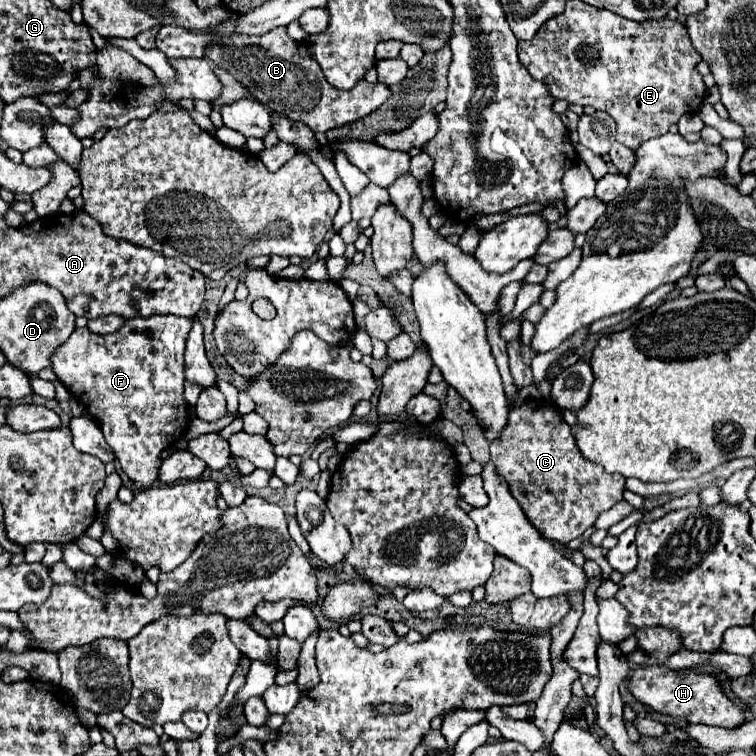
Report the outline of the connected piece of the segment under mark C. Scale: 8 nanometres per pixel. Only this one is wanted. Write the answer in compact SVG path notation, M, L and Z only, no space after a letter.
M525 400L513 408L513 412L509 414L509 422L503 428L499 440L491 442L491 462L495 464L497 474L509 484L513 498L521 504L523 512L533 522L533 526L545 538L567 544L579 538L589 526L593 526L593 522L601 512L609 510L611 506L623 500L625 478L621 474L607 474L601 468L601 464L585 460L575 444L569 424L563 422L559 410L555 416L555 408L551 404L551 412L537 412L541 406L545 408L549 404L545 404L543 400Z

